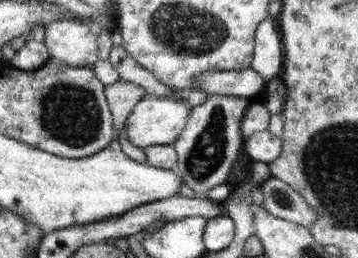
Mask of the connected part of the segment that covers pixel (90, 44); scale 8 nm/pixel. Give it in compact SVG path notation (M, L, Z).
M81 19L53 20L45 25L44 42L51 58L71 67L99 60L98 35Z

